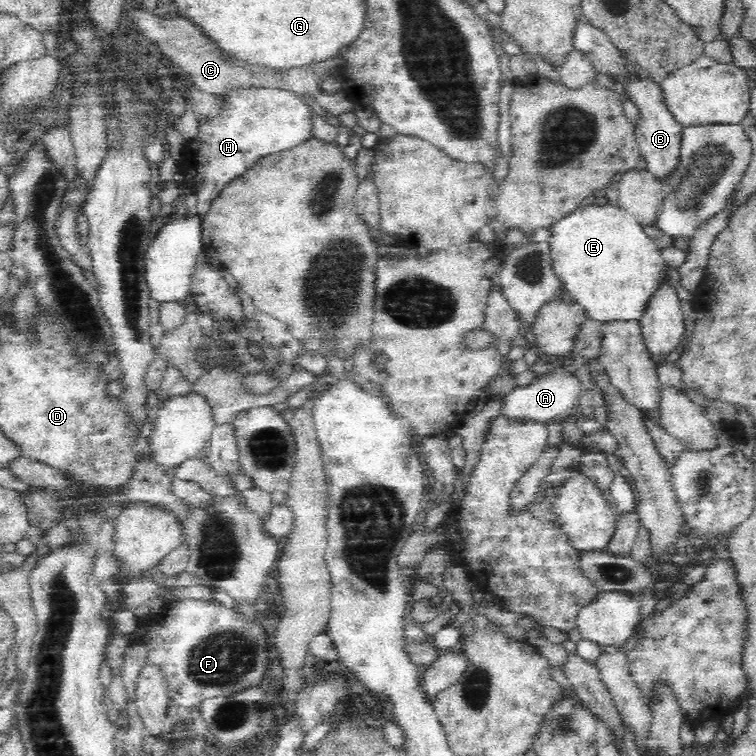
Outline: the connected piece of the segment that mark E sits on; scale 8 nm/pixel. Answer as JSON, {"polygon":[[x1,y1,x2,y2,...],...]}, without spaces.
{"polygon":[[598,201,584,208,580,206,566,218,555,222,550,232,551,259,556,277,569,297,585,310,588,319,601,323,639,321,648,308,648,302,667,280,669,264,664,261,659,246,646,234,638,219,616,203]]}

